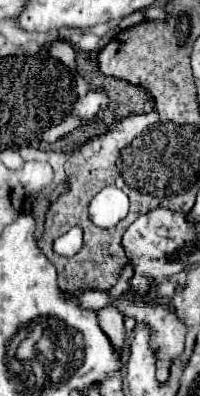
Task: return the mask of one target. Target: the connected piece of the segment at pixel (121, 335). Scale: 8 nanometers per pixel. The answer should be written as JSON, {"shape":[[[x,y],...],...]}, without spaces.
{"shape":[[[106,307],[96,311],[98,323],[102,327],[102,331],[106,331],[106,335],[110,335],[110,341],[114,343],[114,347],[118,347],[118,351],[122,351],[124,343],[126,343],[126,331],[124,331],[124,317],[120,315],[120,311],[114,311],[114,307]]]}

